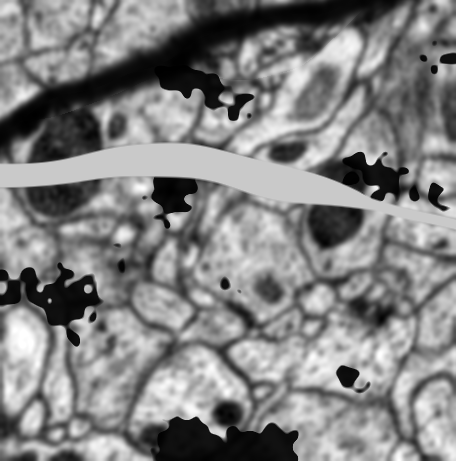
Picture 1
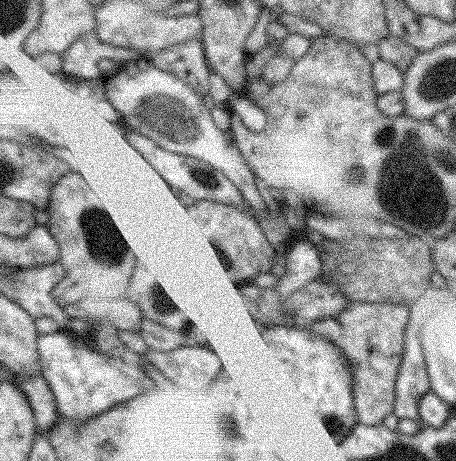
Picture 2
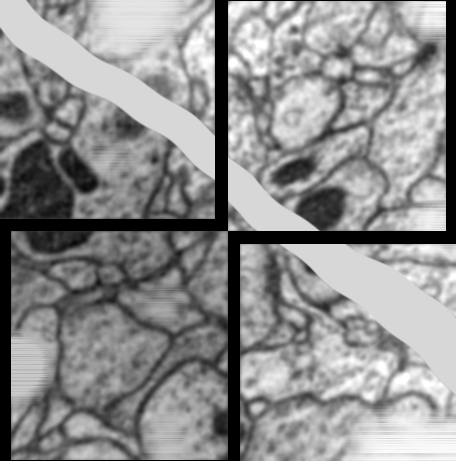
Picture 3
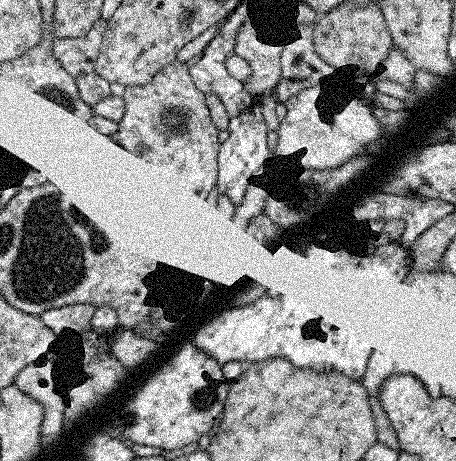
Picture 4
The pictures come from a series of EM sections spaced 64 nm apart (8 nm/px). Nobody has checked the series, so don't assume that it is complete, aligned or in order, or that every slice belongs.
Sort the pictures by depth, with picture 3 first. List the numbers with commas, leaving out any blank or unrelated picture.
3, 4, 1, 2

